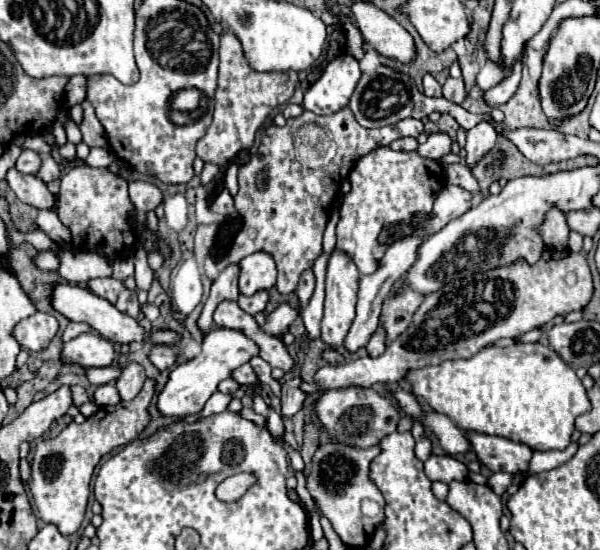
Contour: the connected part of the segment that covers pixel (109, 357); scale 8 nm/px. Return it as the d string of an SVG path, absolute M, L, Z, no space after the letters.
M86 332L60 346L60 362L82 368L104 368L116 358L112 342L96 332Z

